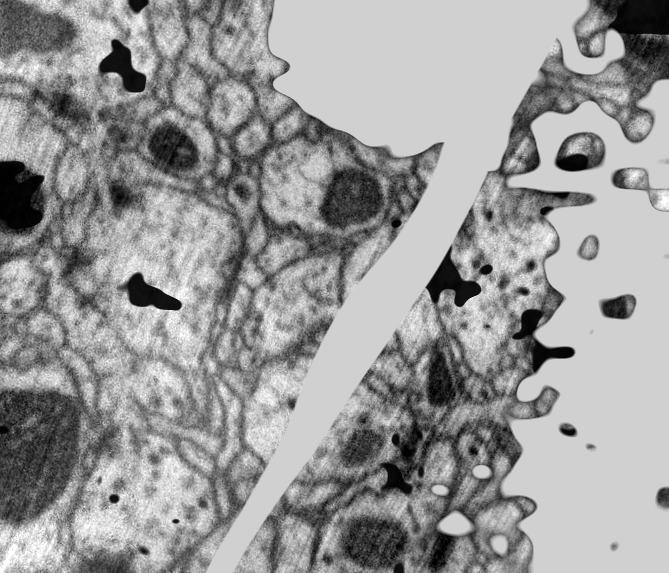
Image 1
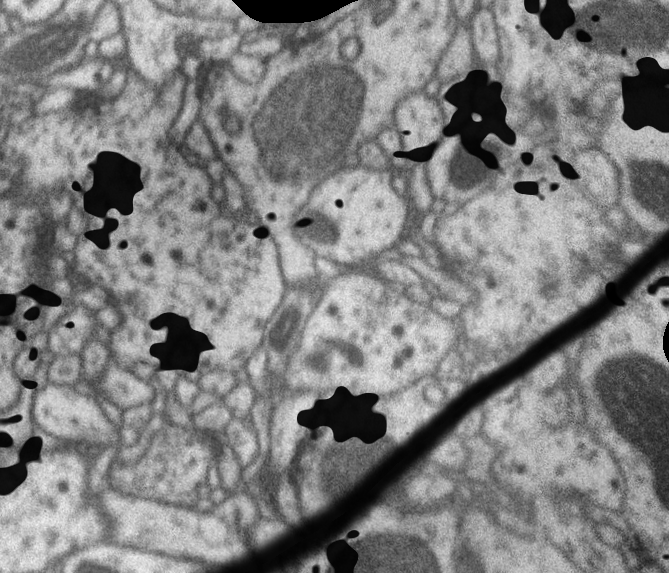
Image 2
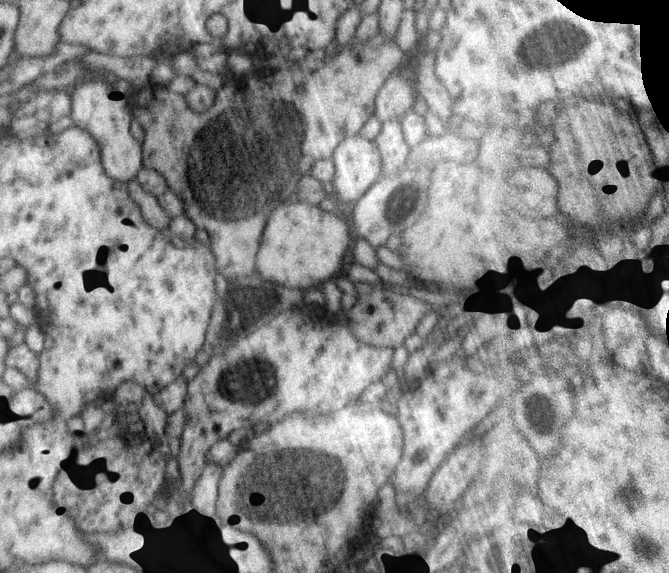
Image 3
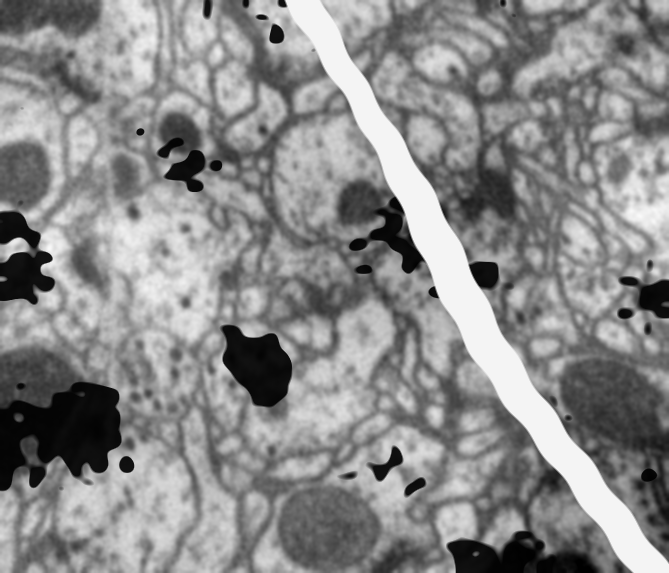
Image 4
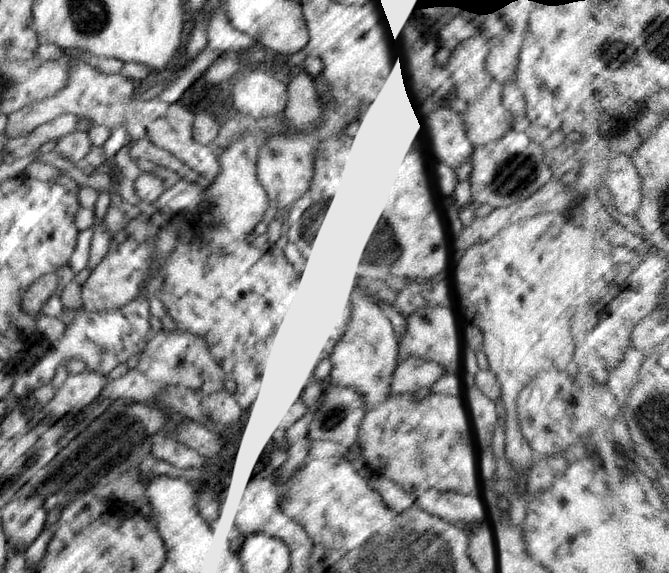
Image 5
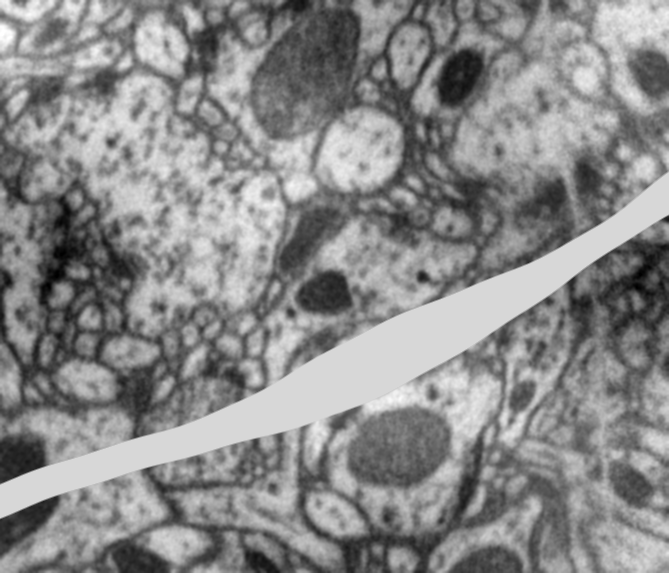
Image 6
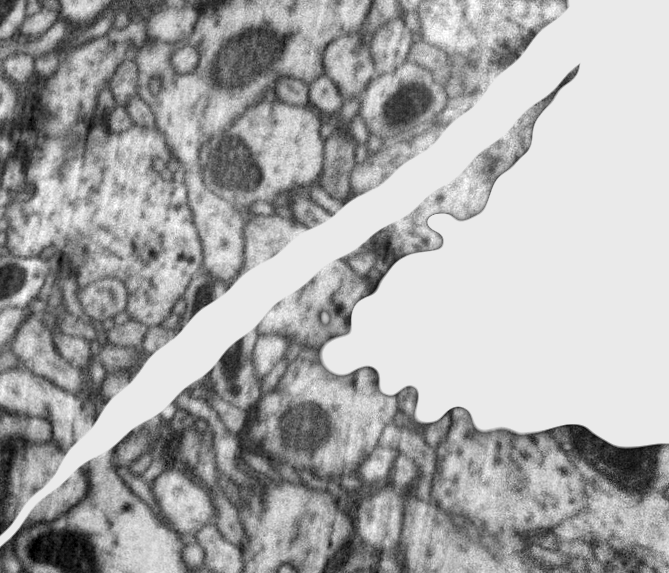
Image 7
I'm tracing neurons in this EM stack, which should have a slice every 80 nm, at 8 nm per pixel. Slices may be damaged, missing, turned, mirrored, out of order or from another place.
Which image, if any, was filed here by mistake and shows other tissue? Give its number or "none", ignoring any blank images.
none

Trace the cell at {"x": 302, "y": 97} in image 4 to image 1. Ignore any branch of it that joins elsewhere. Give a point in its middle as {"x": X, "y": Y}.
{"x": 294, "y": 120}

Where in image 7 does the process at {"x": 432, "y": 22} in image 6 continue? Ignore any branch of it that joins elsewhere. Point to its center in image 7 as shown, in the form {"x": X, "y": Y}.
{"x": 391, "y": 46}

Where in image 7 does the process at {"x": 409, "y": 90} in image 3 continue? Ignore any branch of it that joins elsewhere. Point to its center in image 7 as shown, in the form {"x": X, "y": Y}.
{"x": 386, "y": 4}

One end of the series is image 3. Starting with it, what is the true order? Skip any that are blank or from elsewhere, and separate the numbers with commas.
3, 6, 2, 7, 1, 5, 4

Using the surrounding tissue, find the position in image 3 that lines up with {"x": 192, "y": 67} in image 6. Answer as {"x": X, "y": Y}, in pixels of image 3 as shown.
{"x": 130, "y": 127}

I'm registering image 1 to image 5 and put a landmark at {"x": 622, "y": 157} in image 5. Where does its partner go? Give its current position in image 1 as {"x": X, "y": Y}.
{"x": 68, "y": 139}

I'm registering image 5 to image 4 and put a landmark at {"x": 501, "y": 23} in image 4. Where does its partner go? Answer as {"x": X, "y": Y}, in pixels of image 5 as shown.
{"x": 186, "y": 63}

